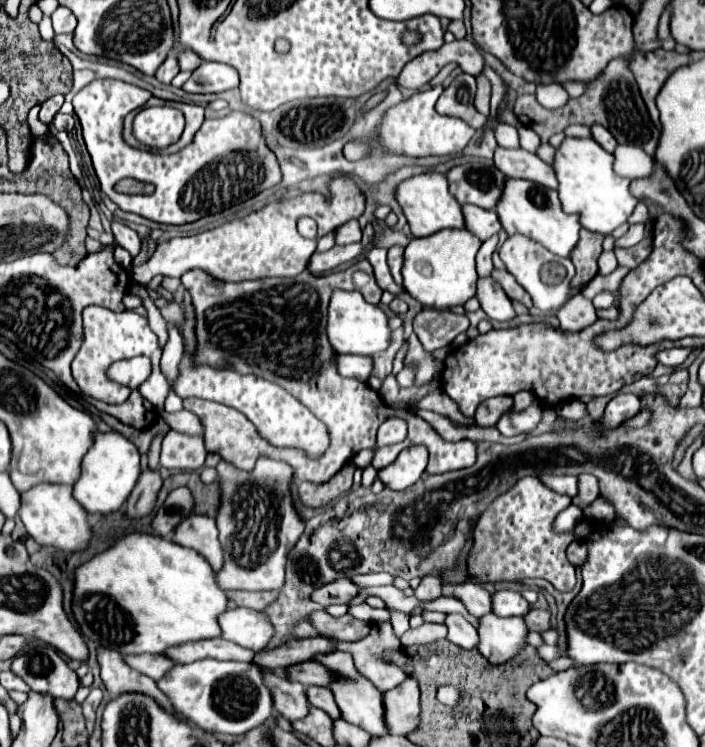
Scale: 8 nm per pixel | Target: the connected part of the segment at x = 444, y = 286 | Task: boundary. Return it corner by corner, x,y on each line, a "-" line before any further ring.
443,229
435,235
413,239
405,247
403,263
403,287
423,307
449,309
451,305
463,305
475,295
475,255
481,241
467,229

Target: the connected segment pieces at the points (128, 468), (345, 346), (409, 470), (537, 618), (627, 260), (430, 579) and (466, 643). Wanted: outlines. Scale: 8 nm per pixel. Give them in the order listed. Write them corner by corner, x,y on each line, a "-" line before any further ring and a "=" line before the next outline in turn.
95,431
91,451
87,451
87,455
83,457
83,471
79,475
79,483
75,483
73,487
73,495
81,503
81,507
91,515
113,513
121,509
121,505
127,501
139,473
139,451
127,437
123,437
119,431
=
335,289
329,301
329,317
327,317
327,337
335,353
351,353
351,355
373,355
389,347
391,329
387,325
387,315
377,305
369,305
359,291
343,291
=
416,445
405,448
403,453
395,459
395,463
387,465
379,471
379,479
385,487
403,491
415,483
415,479
421,477
429,460
429,453
425,446
=
531,609
531,611
523,617
529,631
545,631
545,629
543,629
543,613
545,613
545,611
547,611
547,609
=
647,237
647,239
643,239
641,243
637,243
631,249
617,249
615,255
617,255
619,265
635,269
639,263
643,263
649,257
651,249
653,249
653,241
651,241
651,237
=
425,575
419,587
415,589
415,597
419,599
437,599
439,595
441,595
441,581
439,577
433,577
433,575
=
447,613
445,615
445,627
447,627
447,639
463,649
477,647
477,631
475,627
459,613

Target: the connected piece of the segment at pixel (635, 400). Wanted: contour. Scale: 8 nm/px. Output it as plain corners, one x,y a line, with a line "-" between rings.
617,393
605,407
603,423
605,427
617,427
635,413
639,413
639,397
631,393

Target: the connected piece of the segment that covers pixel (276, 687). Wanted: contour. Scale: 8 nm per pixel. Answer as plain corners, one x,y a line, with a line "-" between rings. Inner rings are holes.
263,673
263,679
267,679
267,687
271,687
275,711
281,713
287,721
301,719
309,713
309,701
305,693
307,687
303,687
301,683
281,679
275,673

